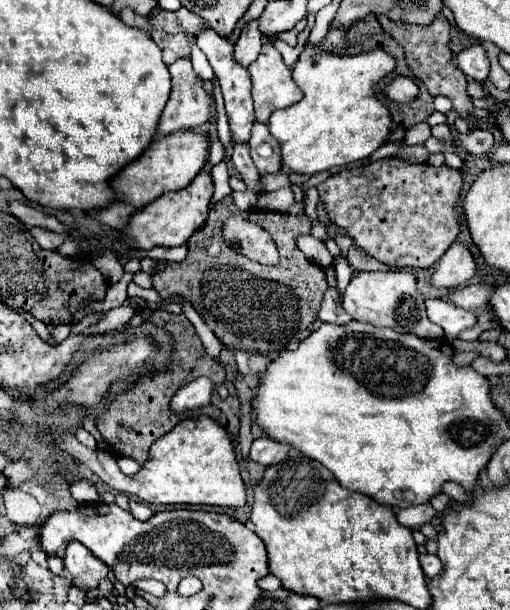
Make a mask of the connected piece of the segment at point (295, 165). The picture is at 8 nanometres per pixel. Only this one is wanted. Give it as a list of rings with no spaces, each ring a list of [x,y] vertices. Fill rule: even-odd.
[[[312,29],[296,67],[294,81],[304,91],[304,99],[270,117],[270,133],[282,145],[284,171],[320,173],[330,167],[370,157],[392,133],[390,109],[378,99],[376,85],[396,69],[396,59],[384,49],[370,49],[358,55],[332,55],[318,49],[326,31]]]

